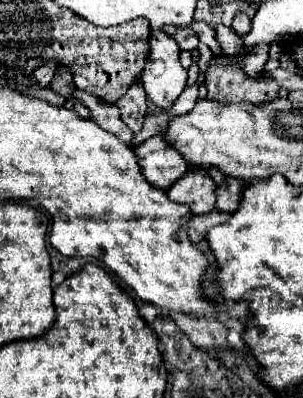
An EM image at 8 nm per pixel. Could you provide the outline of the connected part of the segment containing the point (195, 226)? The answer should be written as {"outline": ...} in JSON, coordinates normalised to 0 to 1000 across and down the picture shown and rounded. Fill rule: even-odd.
{"outline":[[[696,528],[683,538],[663,538],[663,543],[637,543],[630,558],[617,563],[617,588],[630,598],[630,608],[690,648],[696,643],[696,628],[690,628],[690,613],[677,603],[677,588],[690,573],[716,568],[716,563],[736,563],[743,553],[756,548],[756,538],[736,538],[723,528]]]}

